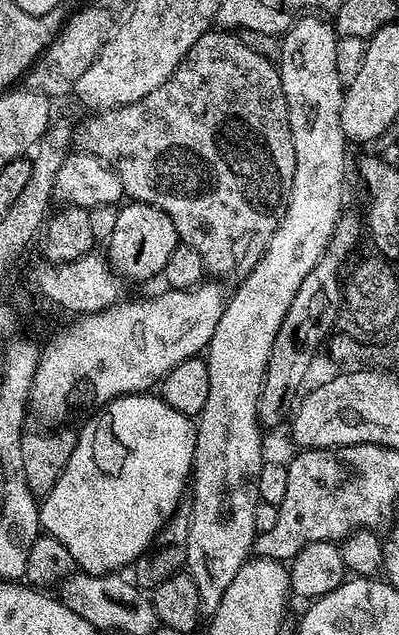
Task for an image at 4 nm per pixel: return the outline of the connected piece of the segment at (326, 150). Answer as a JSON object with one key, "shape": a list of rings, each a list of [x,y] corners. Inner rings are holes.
{"shape":[[[296,17],[292,21],[291,29],[282,35],[281,41],[283,43],[279,46],[279,58],[277,57],[279,75],[281,76],[281,88],[285,92],[285,104],[289,112],[289,128],[293,136],[293,152],[295,153],[295,171],[293,172],[293,184],[291,185],[289,204],[285,208],[285,216],[281,216],[281,220],[277,224],[277,232],[273,232],[273,236],[269,240],[269,244],[265,248],[261,260],[257,260],[257,264],[251,269],[249,276],[245,276],[243,281],[234,287],[235,295],[232,298],[230,295],[226,299],[221,320],[217,320],[217,332],[213,332],[211,345],[205,354],[205,361],[209,368],[209,396],[205,400],[205,408],[199,413],[197,421],[194,423],[195,455],[193,456],[189,479],[189,498],[191,494],[189,509],[191,511],[191,519],[189,520],[189,548],[187,549],[187,565],[185,570],[186,573],[191,575],[193,584],[197,584],[199,609],[207,616],[215,613],[217,604],[221,604],[221,596],[225,596],[225,588],[229,588],[229,584],[233,581],[233,576],[237,576],[239,569],[249,561],[249,555],[252,553],[252,546],[256,538],[253,512],[257,512],[257,504],[260,502],[259,493],[257,492],[257,476],[261,476],[261,468],[265,461],[263,438],[259,435],[259,430],[261,431],[259,401],[261,400],[261,392],[263,391],[263,381],[267,375],[269,352],[273,352],[273,340],[277,340],[277,332],[285,320],[285,312],[289,312],[289,304],[293,304],[293,296],[297,296],[297,288],[301,288],[301,283],[304,282],[305,276],[309,276],[309,272],[313,272],[317,260],[321,260],[321,256],[327,253],[327,245],[333,236],[335,225],[339,223],[340,217],[345,210],[345,207],[343,207],[343,181],[347,178],[347,146],[349,147],[349,139],[343,135],[343,129],[341,128],[341,104],[343,103],[345,84],[341,80],[341,76],[337,76],[337,35],[334,25],[328,19],[327,22],[323,19],[326,17],[303,17]]]}

